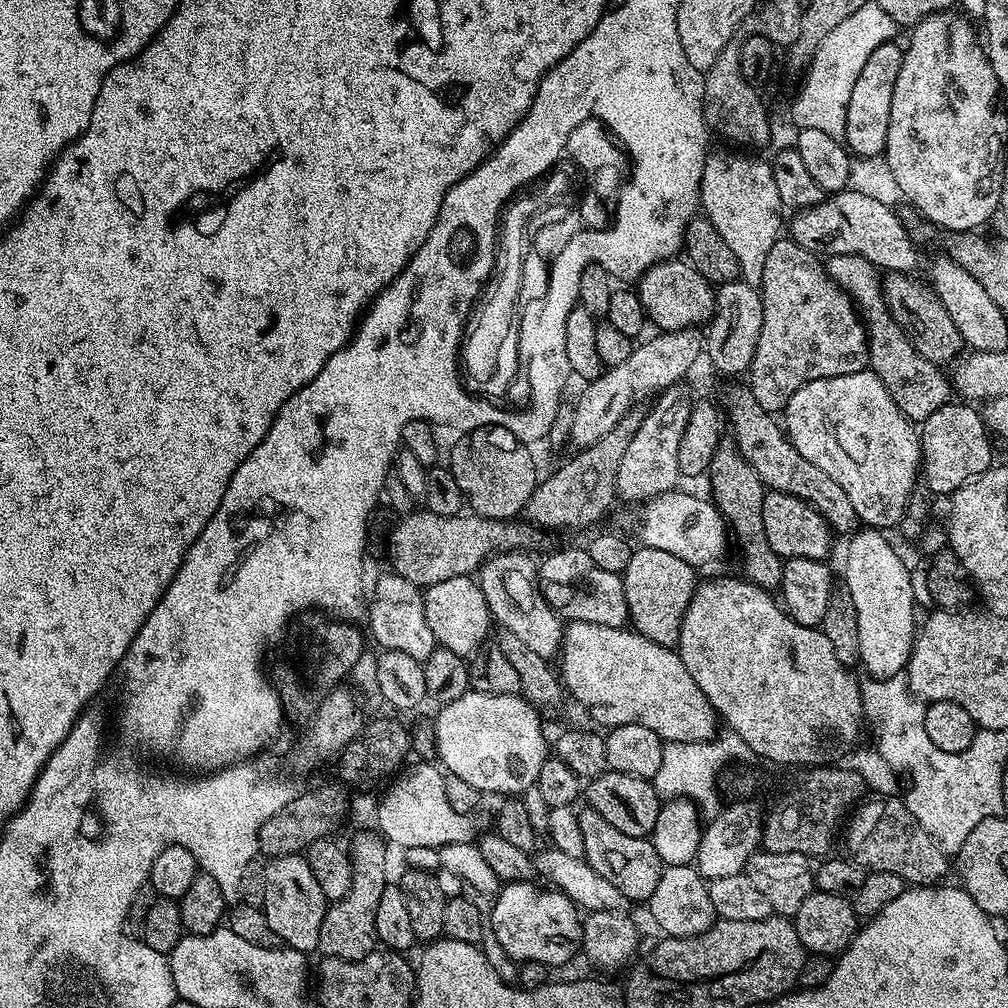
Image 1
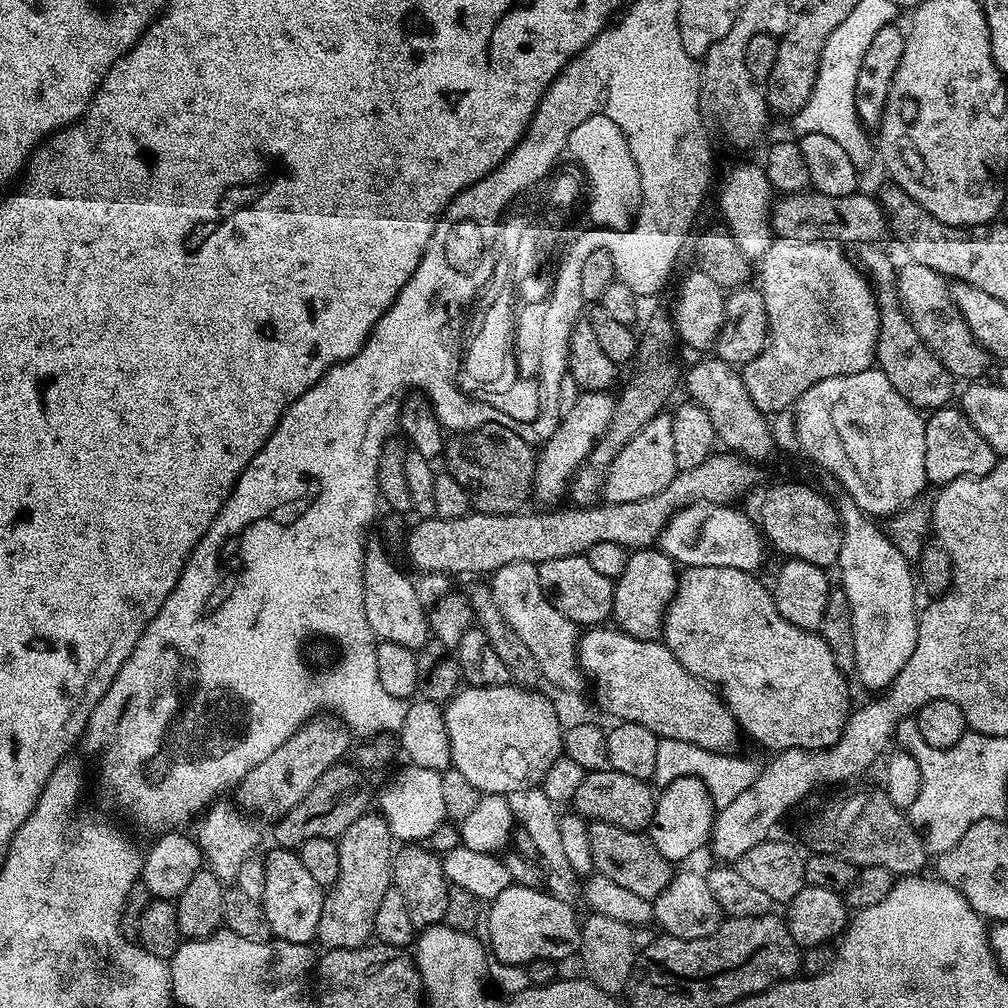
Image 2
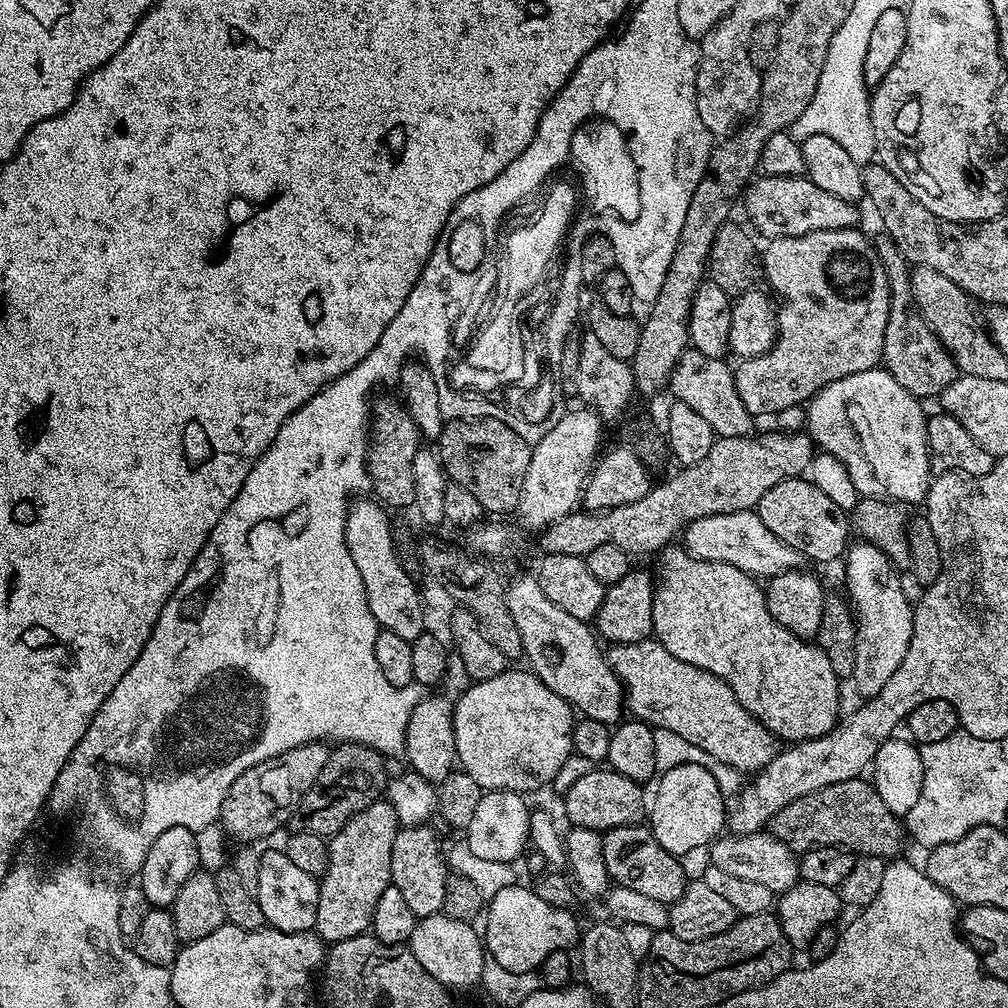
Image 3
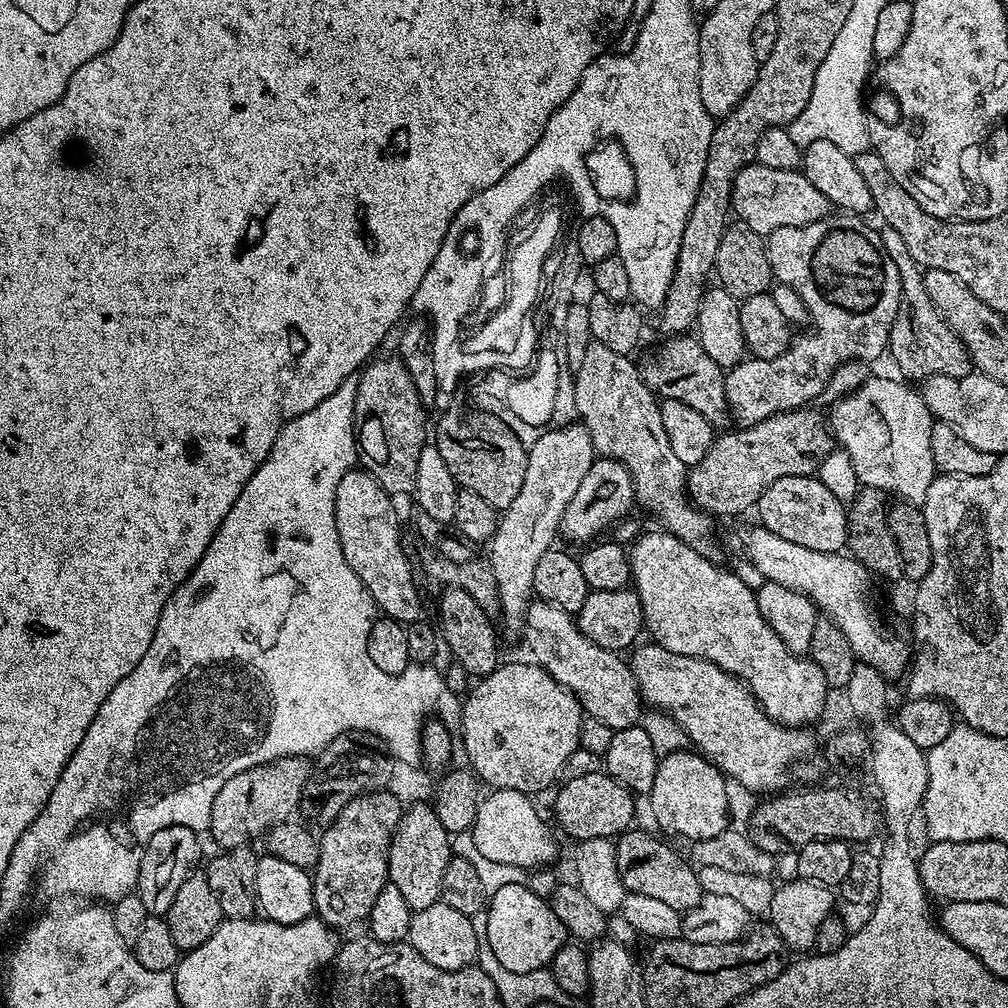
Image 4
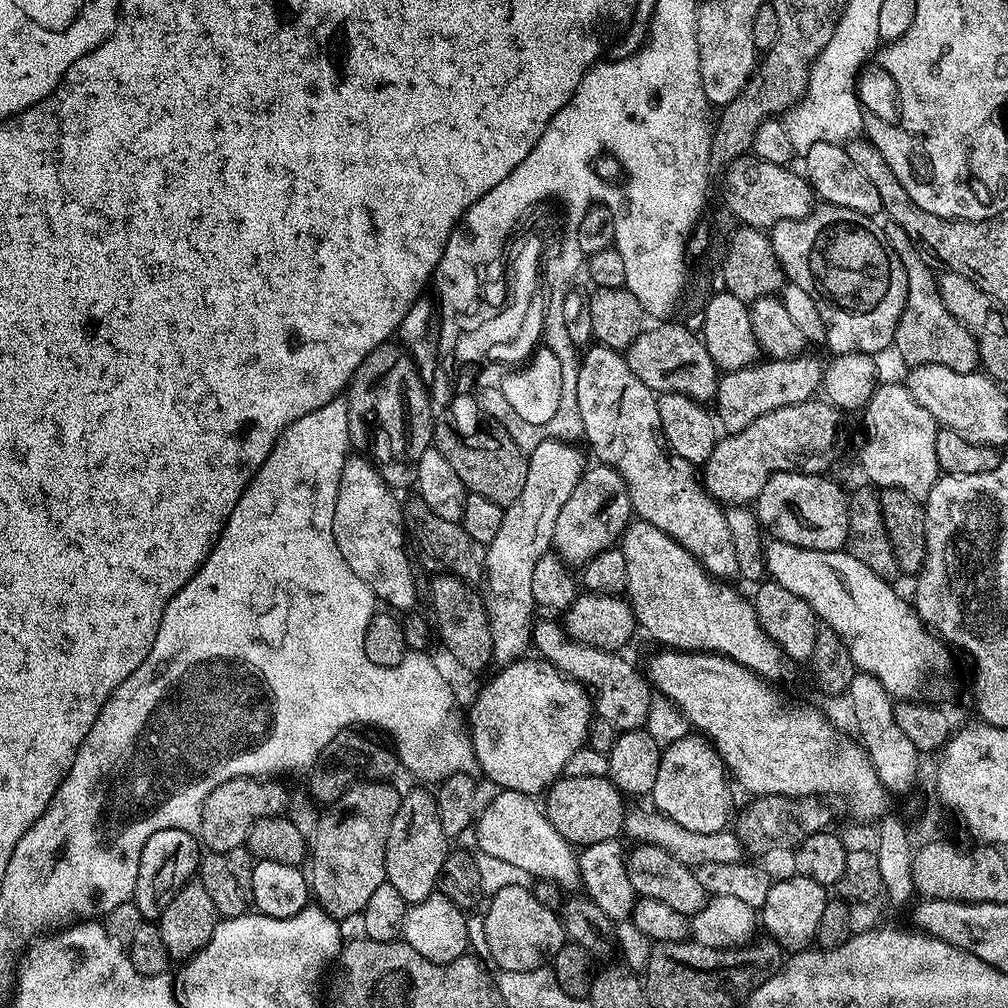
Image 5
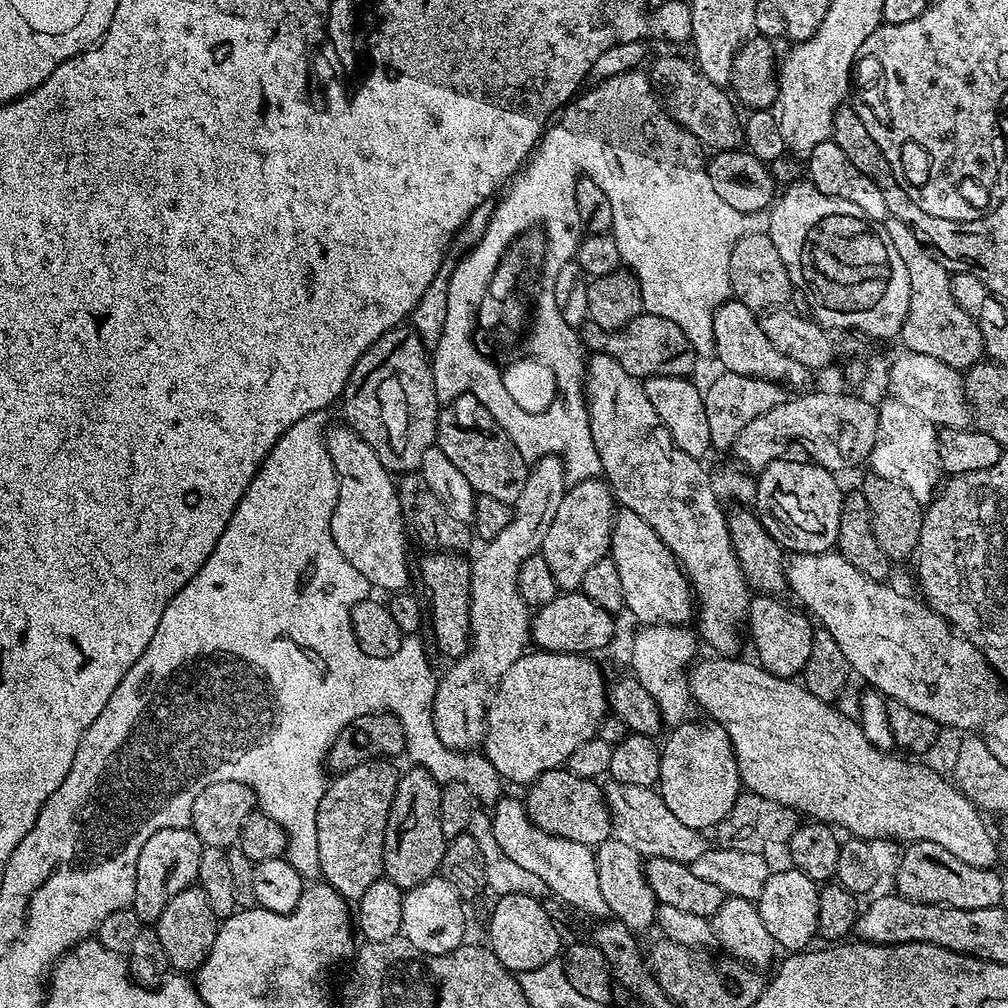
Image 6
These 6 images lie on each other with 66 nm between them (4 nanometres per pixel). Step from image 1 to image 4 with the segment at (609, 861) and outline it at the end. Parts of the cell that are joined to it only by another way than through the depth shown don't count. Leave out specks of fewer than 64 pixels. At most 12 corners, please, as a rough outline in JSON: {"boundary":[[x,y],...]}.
{"boundary":[[629,830],[615,841],[625,893],[682,914],[706,894],[666,841]]}

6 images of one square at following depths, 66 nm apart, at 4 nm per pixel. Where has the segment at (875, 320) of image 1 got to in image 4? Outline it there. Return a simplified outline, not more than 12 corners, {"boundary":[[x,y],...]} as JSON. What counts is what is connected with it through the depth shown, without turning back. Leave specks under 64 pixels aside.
{"boundary":[[894,226],[879,233],[900,275],[888,339],[899,375],[973,375],[924,272]]}

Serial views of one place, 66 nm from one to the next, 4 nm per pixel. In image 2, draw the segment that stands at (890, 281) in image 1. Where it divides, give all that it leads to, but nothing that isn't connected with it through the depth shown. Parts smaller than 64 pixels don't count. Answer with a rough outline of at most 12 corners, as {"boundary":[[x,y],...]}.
{"boundary":[[904,262],[896,285],[918,338],[961,381],[987,350],[970,334],[949,281]]}

